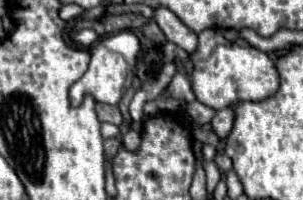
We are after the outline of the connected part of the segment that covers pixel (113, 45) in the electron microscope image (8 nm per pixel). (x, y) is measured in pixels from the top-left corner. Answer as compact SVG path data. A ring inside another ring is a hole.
M123 30L117 34L109 34L105 38L101 38L93 48L91 48L91 62L89 62L89 70L83 74L81 80L77 80L71 86L69 98L71 98L71 106L79 106L83 102L83 98L87 94L91 94L95 98L95 102L103 102L103 104L119 104L121 96L125 94L125 90L131 86L133 82L133 68L135 68L135 60L139 54L139 38L131 32L131 30Z

